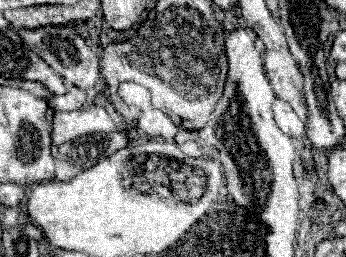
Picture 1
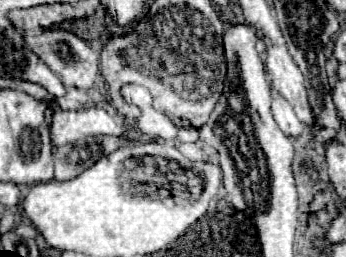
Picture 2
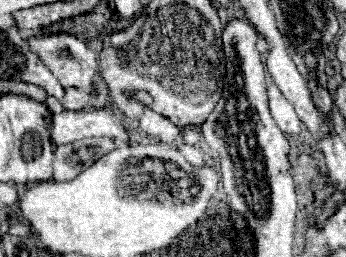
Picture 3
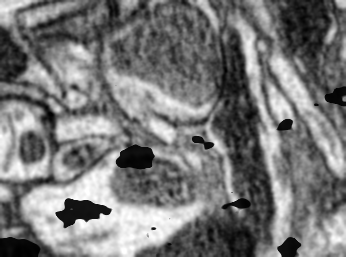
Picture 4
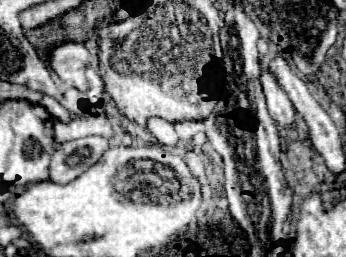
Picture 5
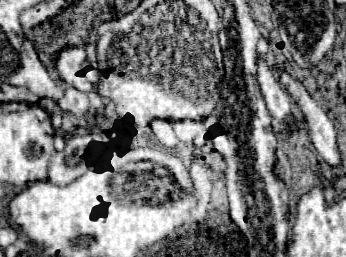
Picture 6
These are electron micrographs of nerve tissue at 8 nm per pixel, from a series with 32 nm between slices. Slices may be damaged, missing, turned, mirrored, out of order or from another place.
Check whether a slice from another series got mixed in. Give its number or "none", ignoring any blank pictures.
none

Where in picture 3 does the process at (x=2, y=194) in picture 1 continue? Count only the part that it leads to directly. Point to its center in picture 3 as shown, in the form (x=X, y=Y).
(x=4, y=195)

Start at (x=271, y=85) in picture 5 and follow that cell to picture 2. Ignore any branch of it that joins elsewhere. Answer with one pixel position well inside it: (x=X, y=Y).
(x=283, y=111)

